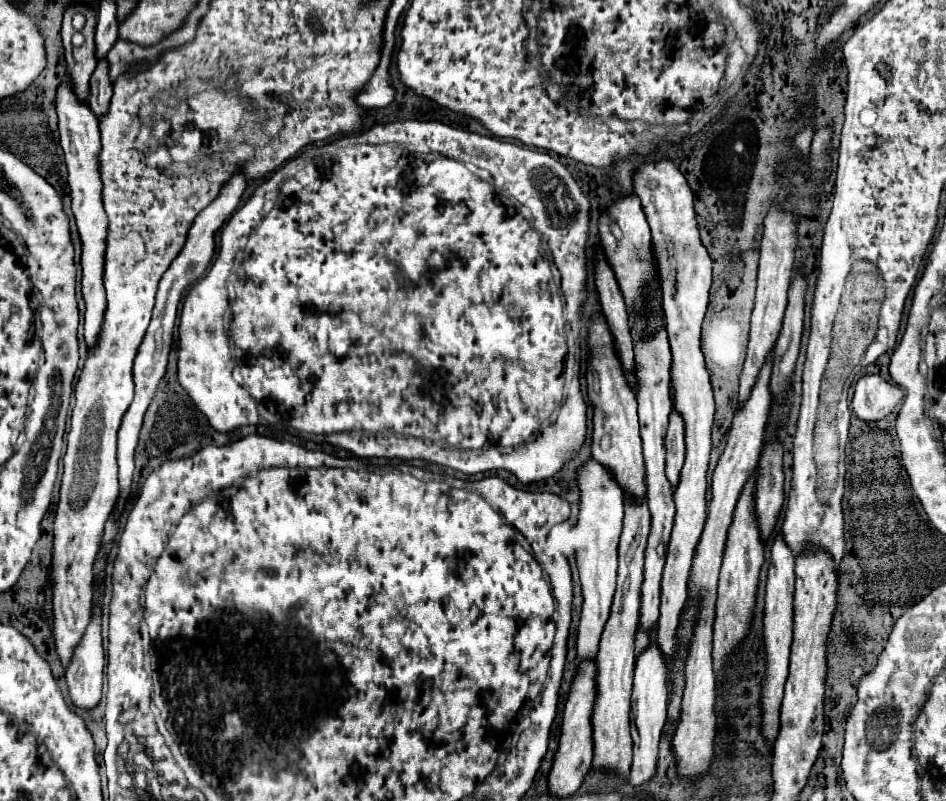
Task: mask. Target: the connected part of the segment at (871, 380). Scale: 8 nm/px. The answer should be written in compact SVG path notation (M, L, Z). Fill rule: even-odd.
M863 376L859 378L853 394L853 412L865 420L875 422L883 420L893 412L893 408L903 400L903 390L885 382L881 376Z

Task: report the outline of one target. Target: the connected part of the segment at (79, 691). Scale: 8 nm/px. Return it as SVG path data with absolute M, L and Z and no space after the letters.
M93 610L81 646L77 646L73 662L69 664L65 678L71 702L81 710L93 710L101 700L105 652L101 648L101 616Z

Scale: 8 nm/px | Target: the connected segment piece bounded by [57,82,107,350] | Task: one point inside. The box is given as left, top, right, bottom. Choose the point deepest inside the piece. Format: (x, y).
(79, 129)

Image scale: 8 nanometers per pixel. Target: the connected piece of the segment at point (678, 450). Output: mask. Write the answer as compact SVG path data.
M673 410L669 418L669 430L667 430L667 456L665 456L665 476L675 490L679 484L679 472L683 468L685 458L685 426L681 418L677 418L677 412Z

